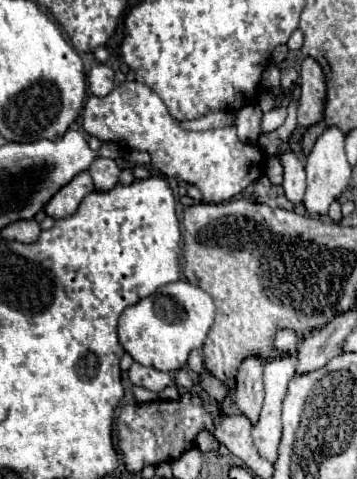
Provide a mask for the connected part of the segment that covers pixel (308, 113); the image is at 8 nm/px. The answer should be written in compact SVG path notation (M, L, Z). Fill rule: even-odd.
M307 57L301 65L301 83L299 83L299 105L297 105L297 129L293 133L295 139L301 139L305 129L317 123L323 115L325 103L325 75L321 65Z

